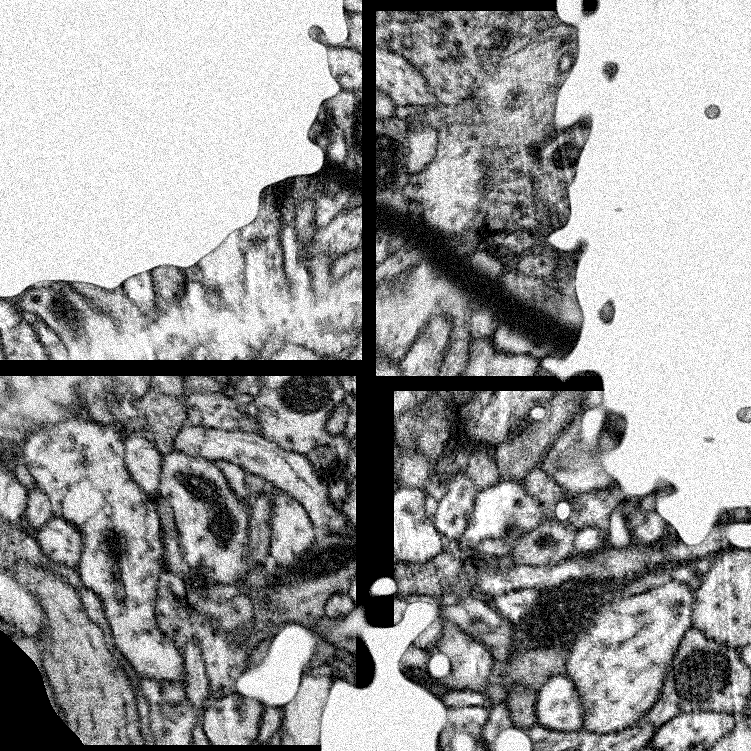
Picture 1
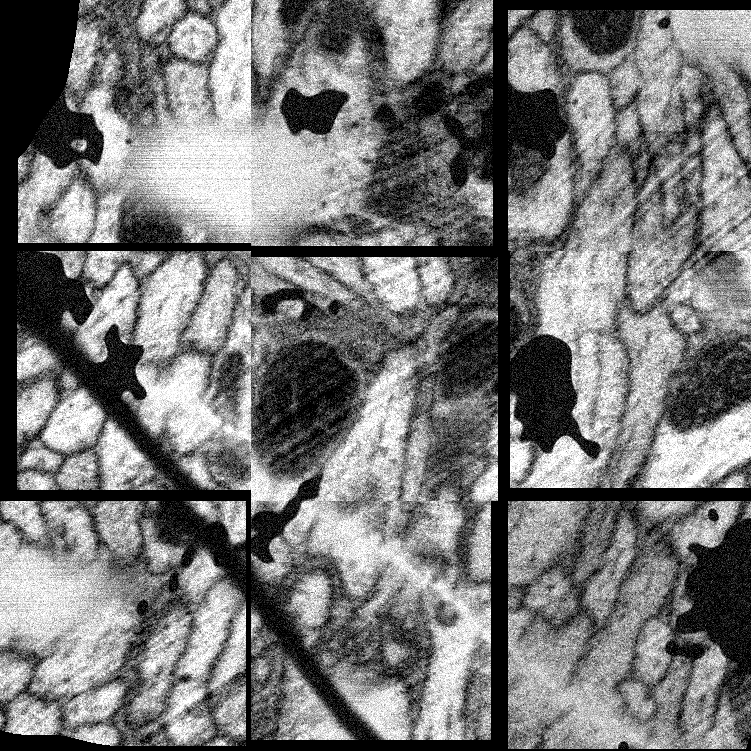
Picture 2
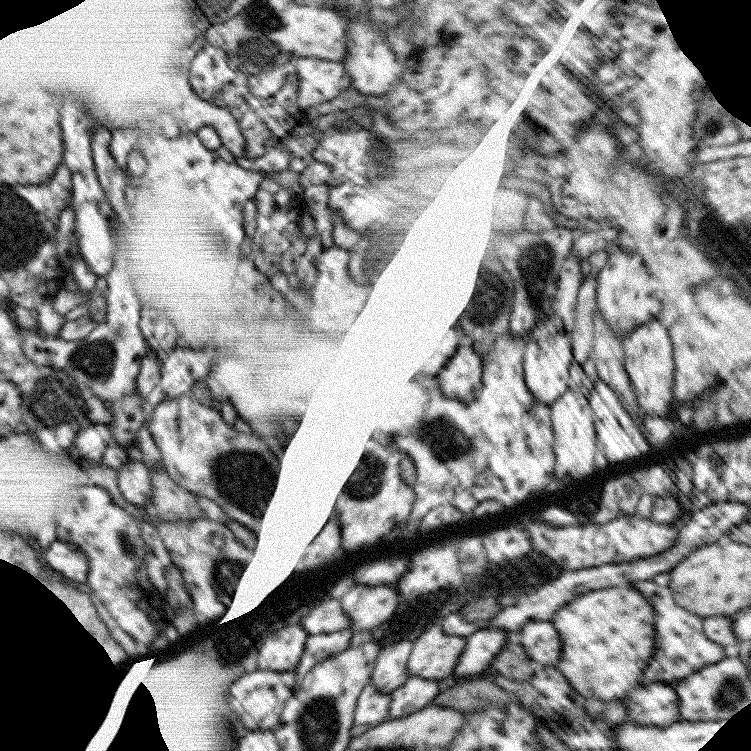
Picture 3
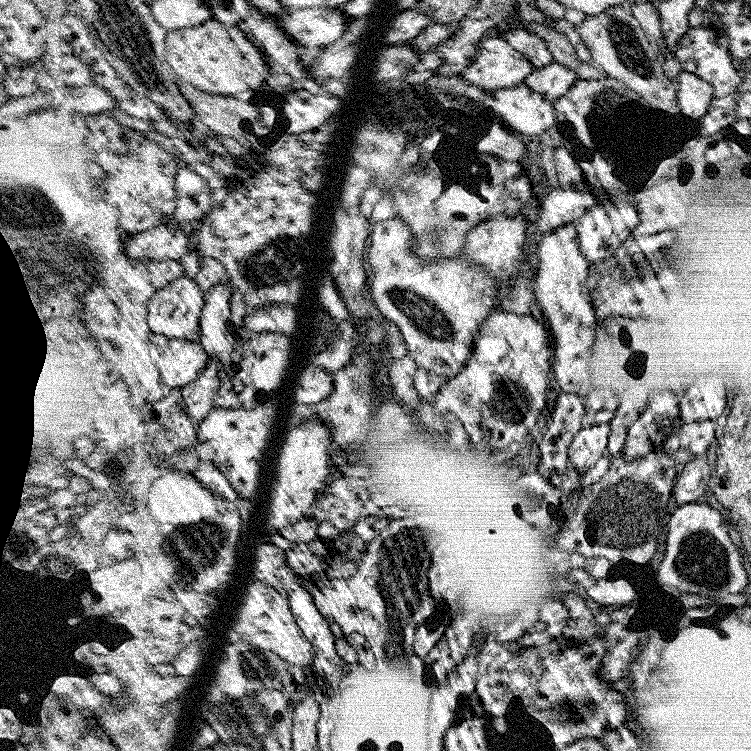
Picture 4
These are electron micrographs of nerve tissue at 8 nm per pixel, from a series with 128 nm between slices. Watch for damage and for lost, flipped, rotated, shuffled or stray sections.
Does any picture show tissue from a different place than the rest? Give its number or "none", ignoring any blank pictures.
2

